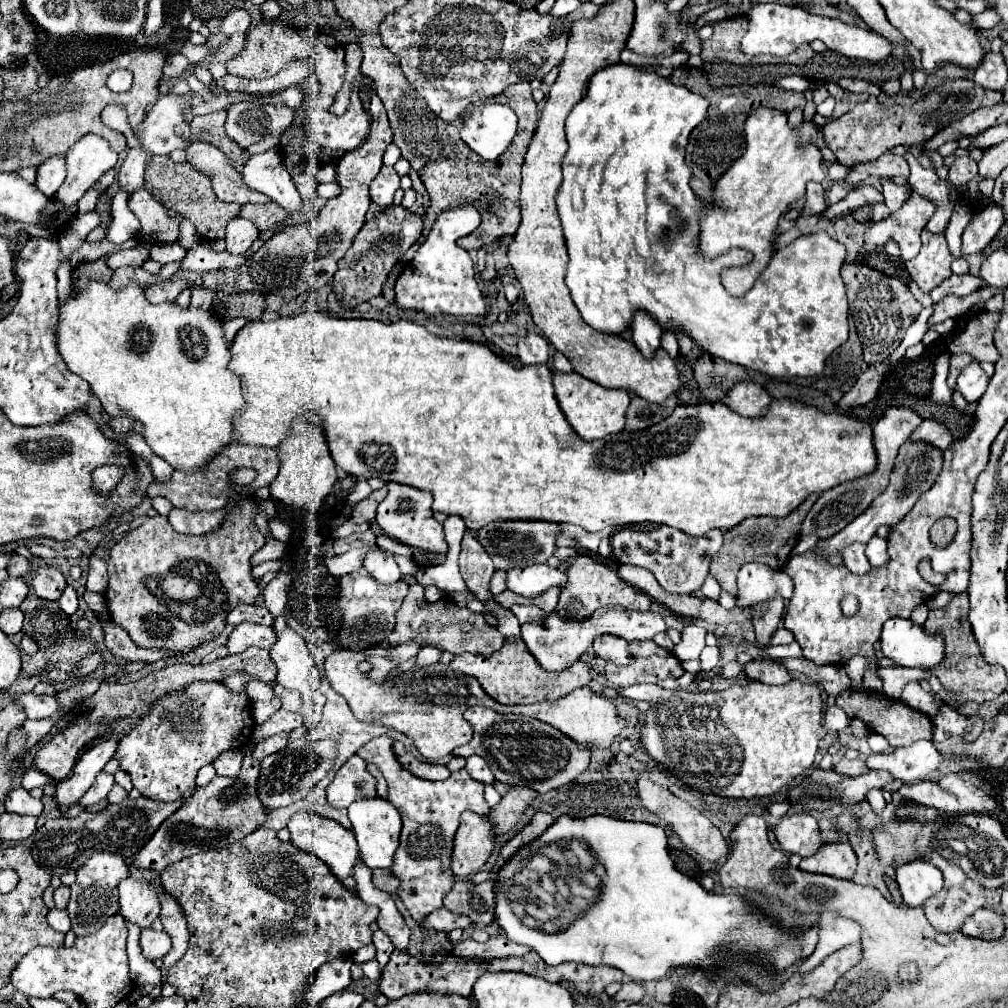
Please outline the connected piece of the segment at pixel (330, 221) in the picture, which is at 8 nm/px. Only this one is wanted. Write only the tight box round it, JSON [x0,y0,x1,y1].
[175,95,393,299]

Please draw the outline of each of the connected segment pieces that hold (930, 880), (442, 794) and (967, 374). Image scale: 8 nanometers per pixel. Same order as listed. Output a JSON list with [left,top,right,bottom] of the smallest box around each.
[[895,861,943,907],[357,737,489,923],[957,361,989,403]]

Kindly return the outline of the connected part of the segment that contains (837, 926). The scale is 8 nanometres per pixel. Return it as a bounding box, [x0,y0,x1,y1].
[799,913,861,973]

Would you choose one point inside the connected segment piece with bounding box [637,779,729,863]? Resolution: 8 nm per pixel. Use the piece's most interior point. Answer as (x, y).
(694, 829)

